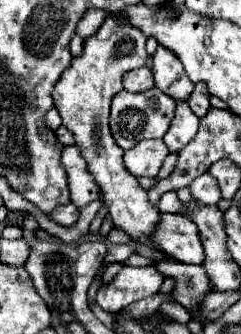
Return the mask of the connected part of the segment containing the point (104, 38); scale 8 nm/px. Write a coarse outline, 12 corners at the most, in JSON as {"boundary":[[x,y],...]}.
{"boundary":[[107,17],[53,101],[115,227],[149,245],[161,211],[109,131],[145,35]]}

